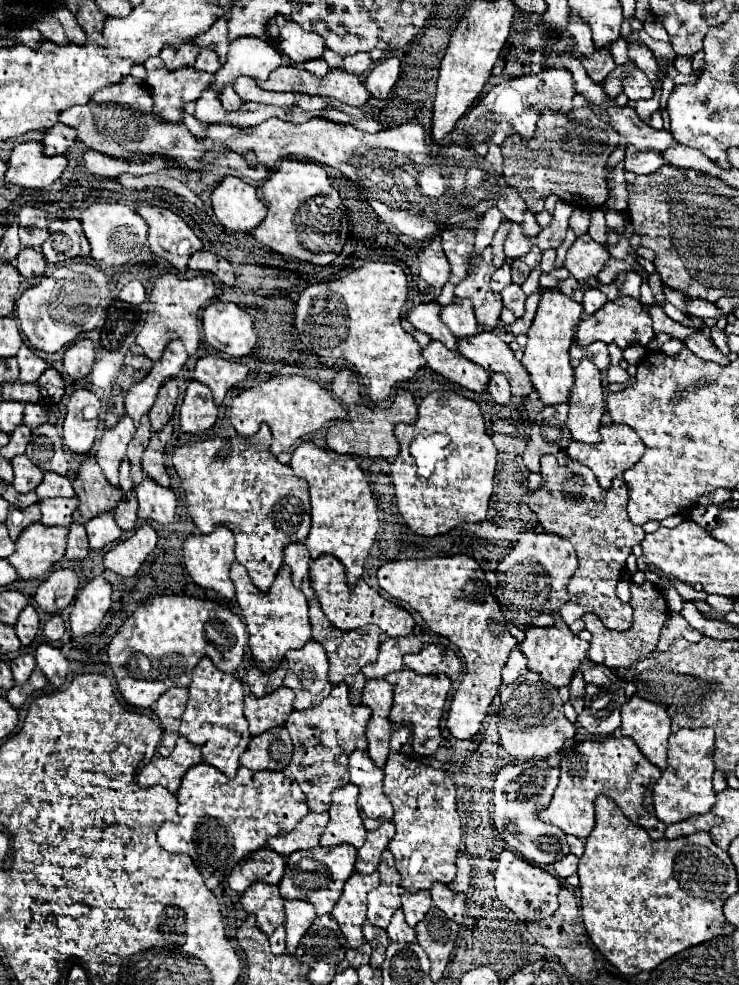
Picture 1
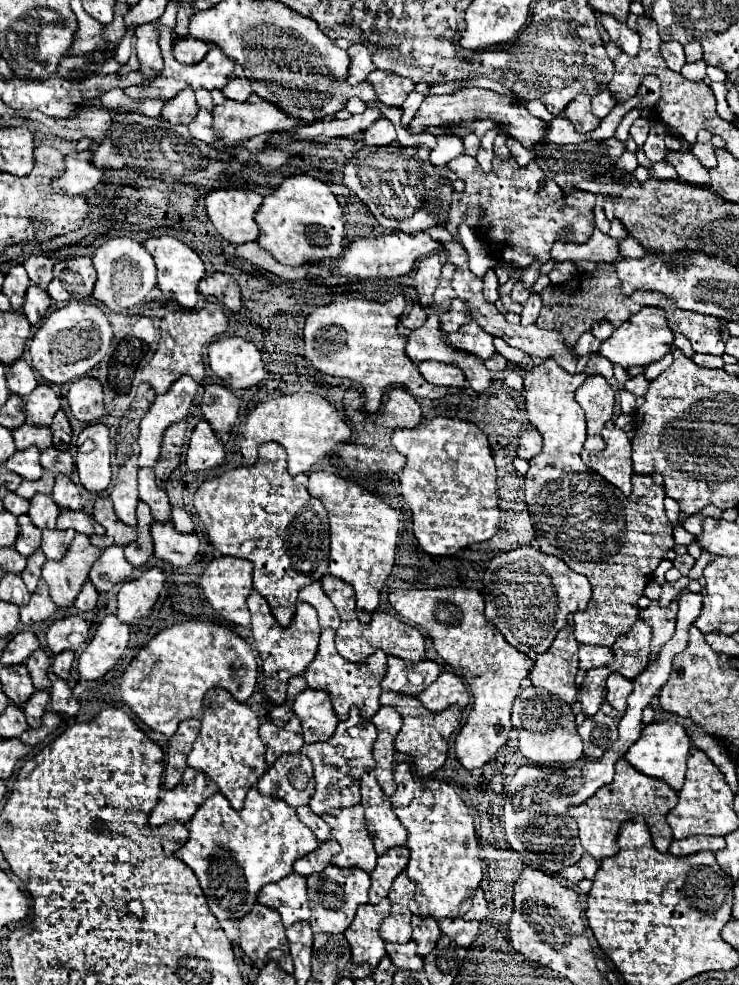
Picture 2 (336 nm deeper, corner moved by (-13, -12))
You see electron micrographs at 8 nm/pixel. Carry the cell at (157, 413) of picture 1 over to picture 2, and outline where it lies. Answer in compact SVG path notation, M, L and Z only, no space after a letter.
M176 421L176 425L168 427L164 431L164 441L162 441L162 451L160 459L154 467L156 471L156 483L164 487L168 481L170 473L178 467L180 457L182 457L182 445L184 445L184 435L186 435L186 421Z

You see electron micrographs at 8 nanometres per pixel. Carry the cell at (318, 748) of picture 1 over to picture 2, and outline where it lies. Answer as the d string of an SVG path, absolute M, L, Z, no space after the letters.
M350 709L350 717L346 721L340 721L334 735L324 743L306 743L300 753L308 755L314 767L314 779L316 789L312 795L312 801L308 803L318 815L326 813L328 809L338 807L352 807L360 803L360 777L364 769L374 767L376 761L372 757L372 743L376 739L376 727L362 719L358 709Z

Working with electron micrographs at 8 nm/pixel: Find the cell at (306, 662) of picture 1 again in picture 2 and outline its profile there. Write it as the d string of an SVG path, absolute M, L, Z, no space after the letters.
M304 689L294 701L294 711L302 721L302 735L306 743L328 741L338 725L328 693L318 689Z

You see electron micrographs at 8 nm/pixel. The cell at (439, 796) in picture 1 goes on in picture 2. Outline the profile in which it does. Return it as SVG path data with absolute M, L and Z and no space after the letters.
M398 763L394 769L396 791L390 797L396 817L408 829L410 861L406 873L416 881L416 901L426 907L432 917L412 917L412 939L418 943L418 953L424 957L434 947L440 933L438 921L444 917L462 917L484 877L484 855L478 849L474 817L460 795L441 781L420 779L412 773L408 763Z

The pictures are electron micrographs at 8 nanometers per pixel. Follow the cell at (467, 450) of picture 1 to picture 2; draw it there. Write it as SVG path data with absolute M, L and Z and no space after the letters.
M434 417L414 429L396 429L392 435L392 445L406 455L408 463L400 475L400 489L406 503L412 509L414 535L420 547L430 555L454 555L472 543L488 541L496 535L500 527L500 499L496 489L496 467L488 445L488 437L478 425L450 419Z

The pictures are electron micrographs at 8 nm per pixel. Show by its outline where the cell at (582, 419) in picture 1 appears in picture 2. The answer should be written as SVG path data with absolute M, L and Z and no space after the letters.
M592 375L578 387L576 401L586 411L588 439L584 443L584 449L602 451L604 439L600 431L614 417L614 405L616 405L614 389L608 385L608 381L602 375Z

